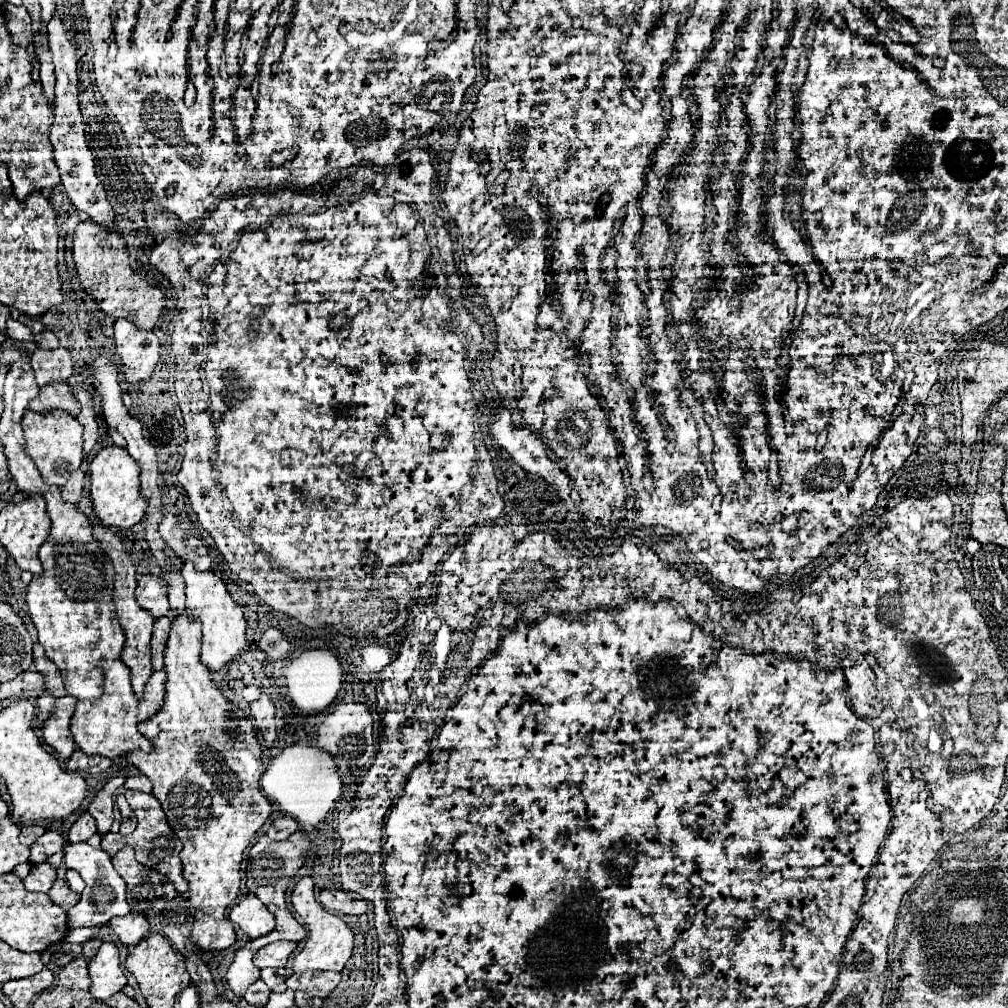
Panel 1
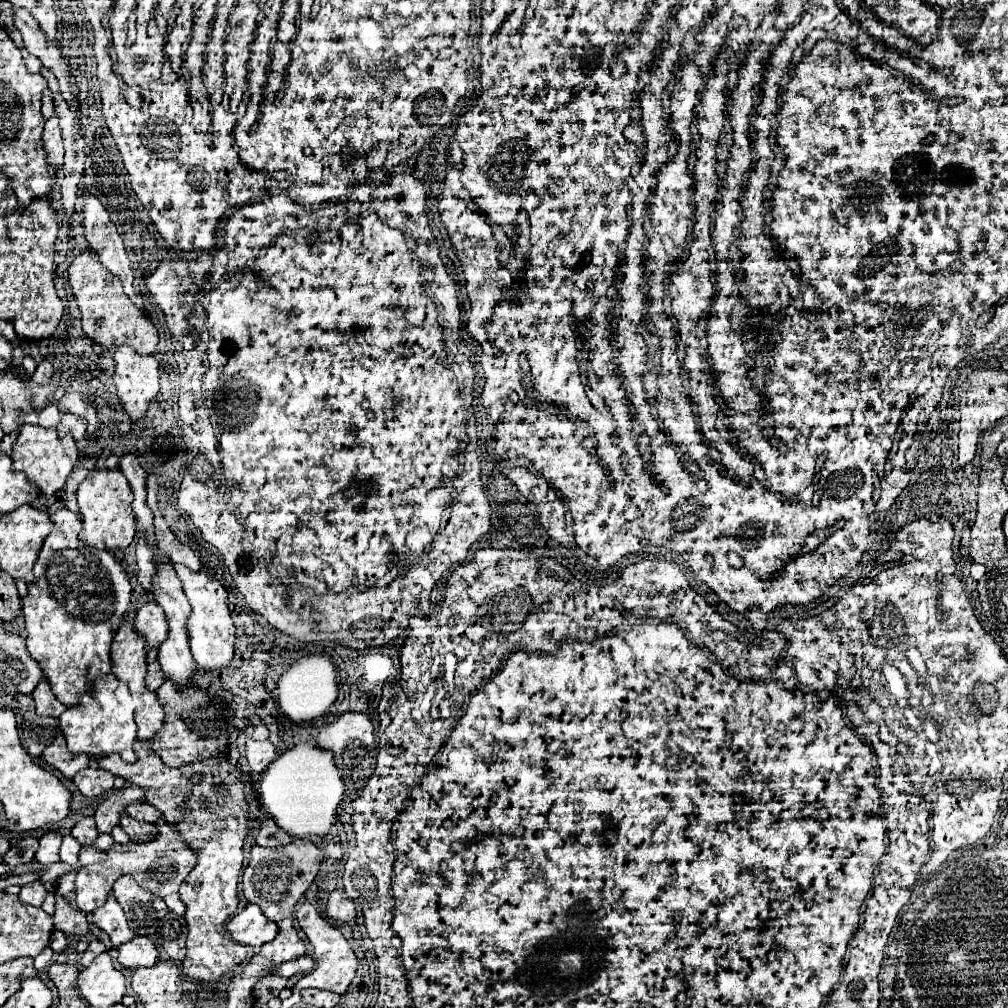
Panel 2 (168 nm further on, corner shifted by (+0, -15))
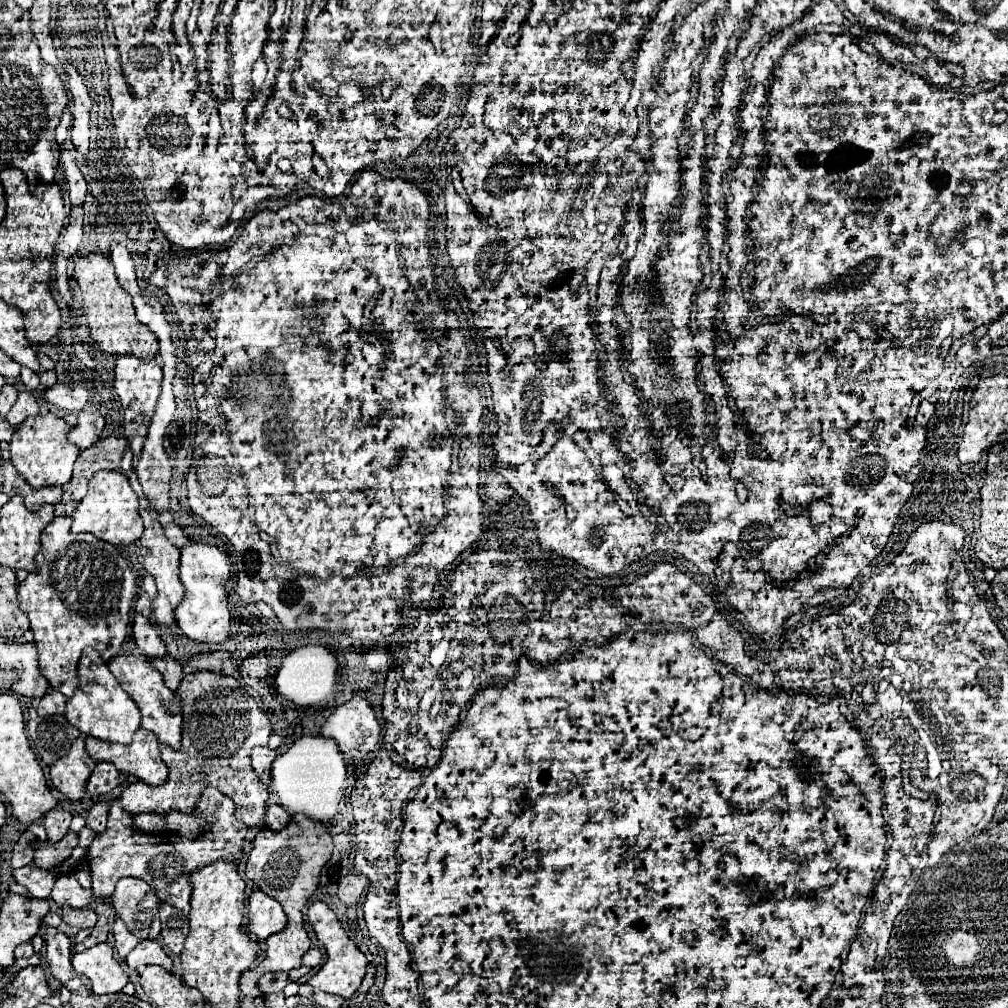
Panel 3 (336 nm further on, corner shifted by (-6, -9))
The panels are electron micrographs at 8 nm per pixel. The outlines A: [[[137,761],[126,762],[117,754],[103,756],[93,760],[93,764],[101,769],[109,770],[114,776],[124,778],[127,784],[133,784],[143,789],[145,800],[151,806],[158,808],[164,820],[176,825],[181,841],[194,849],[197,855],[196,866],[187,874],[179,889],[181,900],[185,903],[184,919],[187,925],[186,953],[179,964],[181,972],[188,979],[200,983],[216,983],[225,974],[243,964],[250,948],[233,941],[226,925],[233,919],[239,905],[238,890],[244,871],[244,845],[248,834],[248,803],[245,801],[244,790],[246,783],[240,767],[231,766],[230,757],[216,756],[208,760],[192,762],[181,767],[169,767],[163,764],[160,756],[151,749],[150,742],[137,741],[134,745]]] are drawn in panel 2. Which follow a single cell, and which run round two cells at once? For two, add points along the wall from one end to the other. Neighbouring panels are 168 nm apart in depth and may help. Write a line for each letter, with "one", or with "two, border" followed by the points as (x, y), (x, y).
A: one

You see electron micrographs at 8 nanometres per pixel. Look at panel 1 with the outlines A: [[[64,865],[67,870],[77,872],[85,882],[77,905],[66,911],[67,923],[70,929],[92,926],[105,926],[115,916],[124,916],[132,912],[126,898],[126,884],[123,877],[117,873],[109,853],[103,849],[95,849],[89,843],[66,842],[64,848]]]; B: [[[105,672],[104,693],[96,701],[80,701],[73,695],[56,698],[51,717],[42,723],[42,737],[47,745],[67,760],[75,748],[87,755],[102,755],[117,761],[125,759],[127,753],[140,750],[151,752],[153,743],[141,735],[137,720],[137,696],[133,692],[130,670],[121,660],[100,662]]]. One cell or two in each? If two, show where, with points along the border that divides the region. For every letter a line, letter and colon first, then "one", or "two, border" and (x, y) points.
A: one
B: two, border (78, 700), (69, 722), (71, 736), (76, 747)

